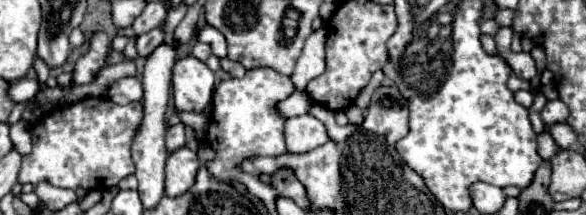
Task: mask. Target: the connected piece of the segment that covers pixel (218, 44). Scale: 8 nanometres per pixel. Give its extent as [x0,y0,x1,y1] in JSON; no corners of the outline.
[197,23,227,59]

